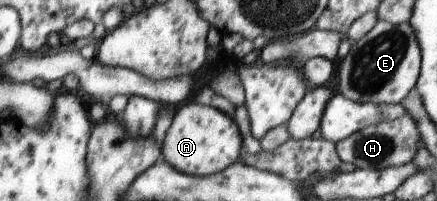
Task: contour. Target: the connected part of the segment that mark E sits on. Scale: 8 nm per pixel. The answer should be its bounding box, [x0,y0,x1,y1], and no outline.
[335,21,419,104]

